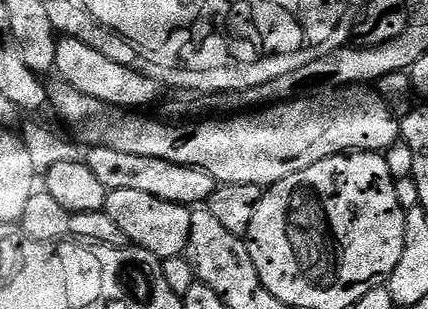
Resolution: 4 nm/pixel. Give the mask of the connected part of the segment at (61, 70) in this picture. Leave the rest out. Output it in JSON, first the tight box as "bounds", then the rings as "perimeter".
{"bounds":[54,36,160,111],"perimeter":[[[62,36],[56,42],[54,70],[56,75],[61,77],[66,88],[117,109],[139,111],[142,110],[141,107],[151,104],[154,106],[158,102],[160,82],[154,76],[125,67],[124,64],[109,59],[95,48],[72,37]]]}

